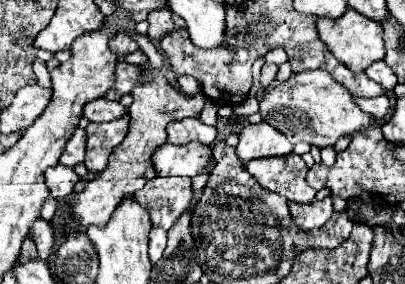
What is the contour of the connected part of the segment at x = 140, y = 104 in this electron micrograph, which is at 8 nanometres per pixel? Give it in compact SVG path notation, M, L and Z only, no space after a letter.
M154 72L152 82L134 88L132 96L134 96L134 102L128 108L130 130L128 130L126 138L110 154L106 170L96 180L88 182L86 188L82 192L78 192L72 202L72 214L78 220L80 228L86 228L90 224L104 226L110 220L114 208L118 208L118 204L122 204L122 200L126 200L128 194L136 192L136 178L146 178L146 180L154 178L156 172L154 172L154 164L152 164L152 154L162 144L168 142L166 126L174 120L182 120L188 114L200 114L204 108L204 102L206 102L206 96L202 96L202 94L184 98L176 88L172 88L166 82L166 78L160 72Z

